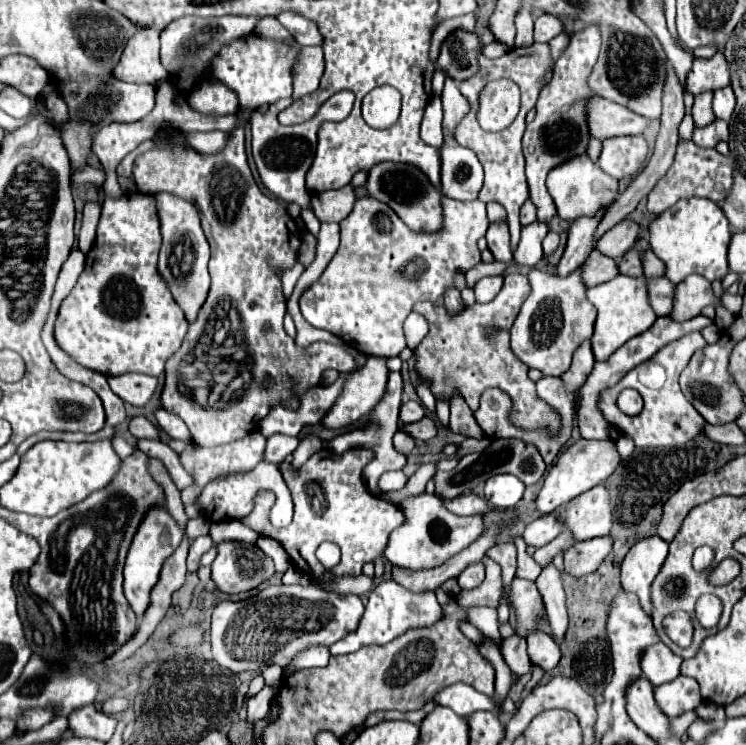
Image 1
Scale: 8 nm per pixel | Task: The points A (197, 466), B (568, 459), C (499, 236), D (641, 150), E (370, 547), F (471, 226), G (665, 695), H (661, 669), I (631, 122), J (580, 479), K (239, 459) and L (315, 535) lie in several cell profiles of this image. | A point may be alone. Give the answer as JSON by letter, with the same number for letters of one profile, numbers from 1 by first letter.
{"A":1,"B":2,"C":3,"D":4,"E":5,"F":6,"G":7,"H":8,"I":9,"J":2,"K":1,"L":5}

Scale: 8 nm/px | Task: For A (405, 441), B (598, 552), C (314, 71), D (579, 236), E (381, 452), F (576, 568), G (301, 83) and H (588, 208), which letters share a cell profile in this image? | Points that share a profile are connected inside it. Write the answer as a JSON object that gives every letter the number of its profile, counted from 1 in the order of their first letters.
{"A":1,"B":2,"C":3,"D":4,"E":5,"F":2,"G":3,"H":6}

